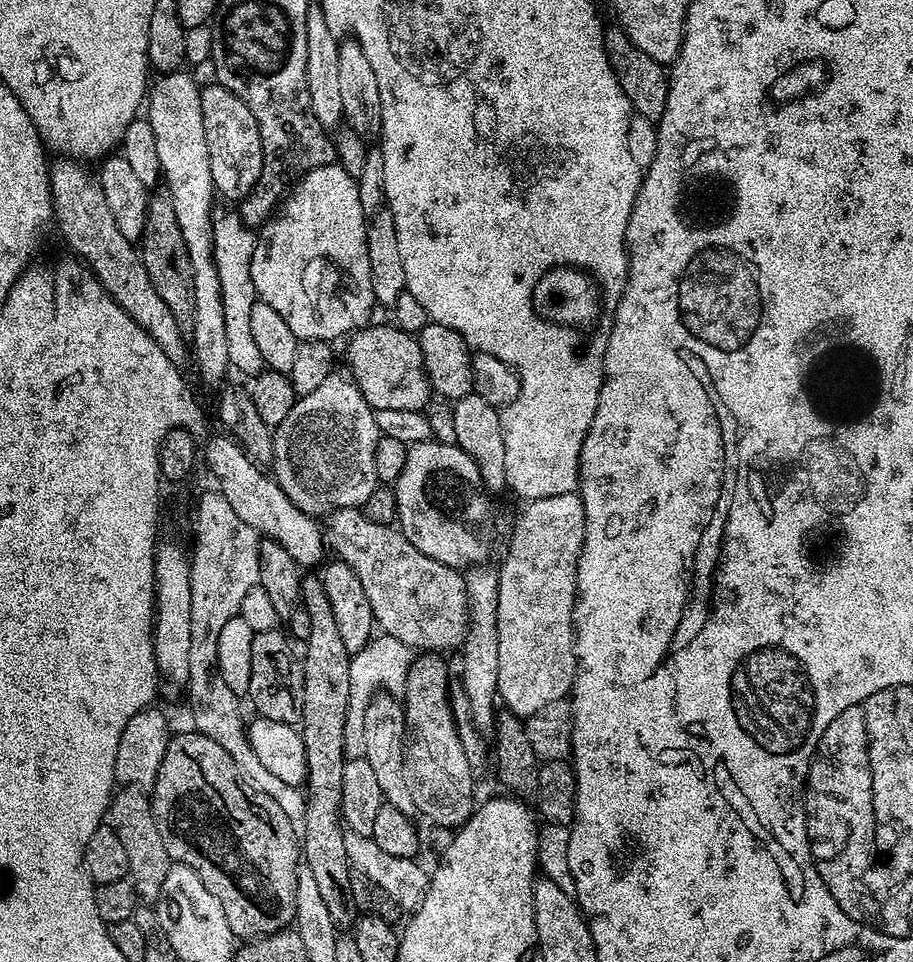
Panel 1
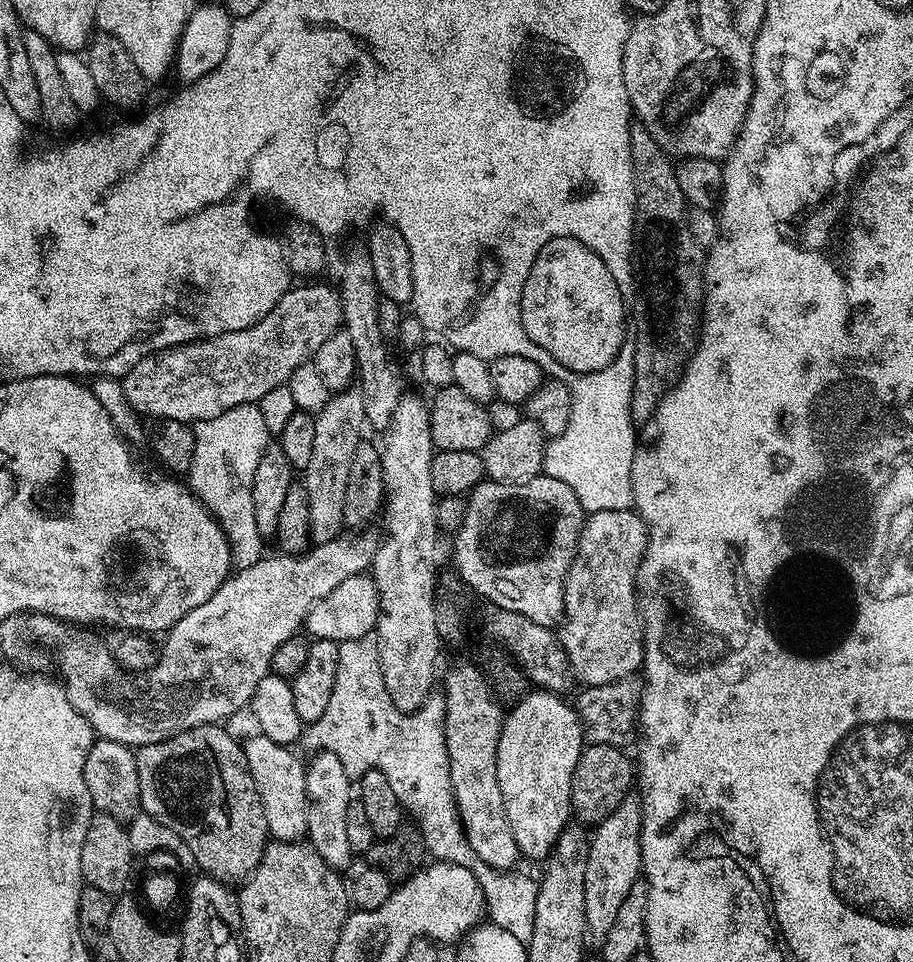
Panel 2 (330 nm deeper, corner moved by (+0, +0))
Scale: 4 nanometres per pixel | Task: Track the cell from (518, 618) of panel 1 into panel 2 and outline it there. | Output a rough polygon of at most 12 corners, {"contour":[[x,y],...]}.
{"contour":[[632,508],[584,521],[560,644],[581,685],[644,662]]}

